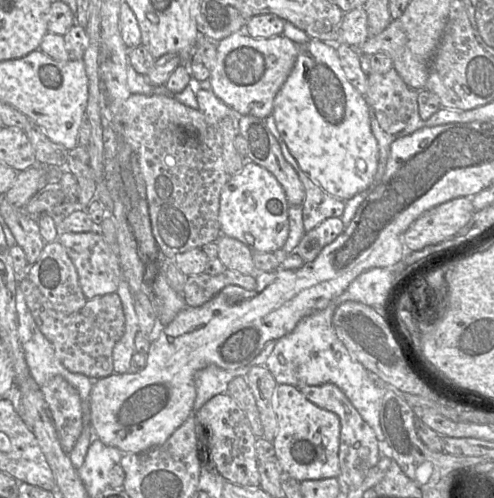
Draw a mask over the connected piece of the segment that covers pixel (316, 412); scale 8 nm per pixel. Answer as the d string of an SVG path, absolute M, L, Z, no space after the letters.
M278 384L275 391L275 410L278 430L272 442L280 468L299 482L338 478L341 430L339 416L314 405L300 389L288 384Z

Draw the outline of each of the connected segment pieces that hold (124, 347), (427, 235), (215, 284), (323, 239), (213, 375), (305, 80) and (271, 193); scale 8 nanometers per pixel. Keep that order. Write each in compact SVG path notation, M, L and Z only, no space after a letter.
M124 277L120 281L116 293L119 295L123 306L125 331L113 348L113 366L115 373L124 374L130 372L131 359L136 352L135 337L140 329L132 292Z
M471 197L454 198L431 208L416 219L403 234L405 249L418 251L451 238L471 220L475 212Z
M225 269L224 272L216 276L206 272L188 276L183 289L184 301L189 307L200 307L229 285L236 285L246 290L255 290L257 286L256 277L230 269Z
M340 217L328 218L314 229L305 232L292 253L296 253L306 263L312 262L321 251L341 235L344 230L345 226Z
M209 365L198 370L194 376L196 398L194 413L196 413L212 397L226 393L229 382L239 376L245 377L251 366L227 370L216 365Z
M318 39L300 44L295 65L274 99L272 114L300 168L326 193L346 201L371 187L379 148L371 131L370 107L347 80L335 44Z
M247 160L221 191L221 234L244 243L251 251L274 253L282 249L289 235L289 207L285 191L277 179L265 168Z

